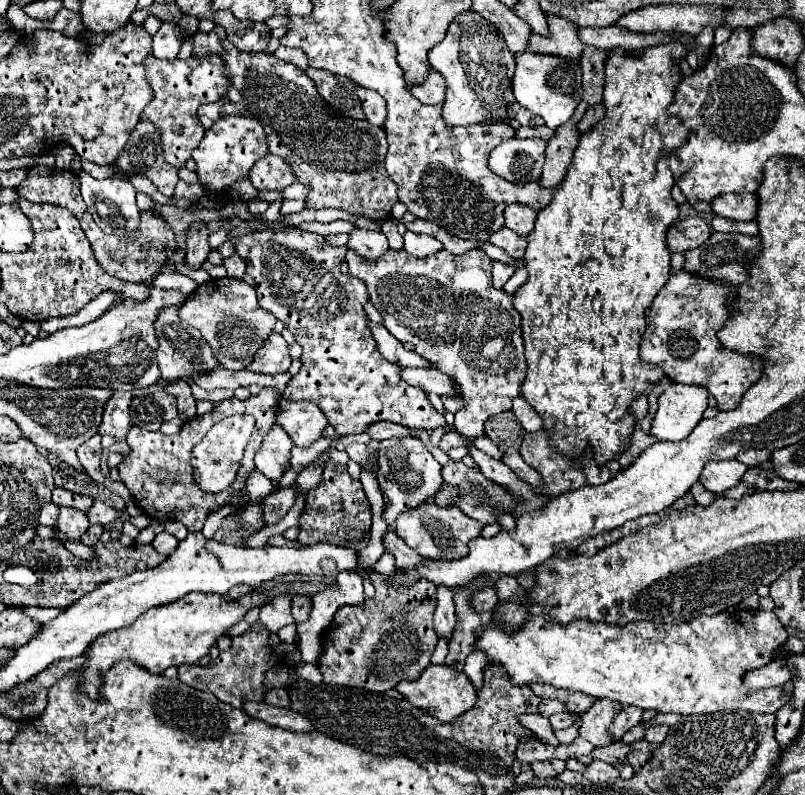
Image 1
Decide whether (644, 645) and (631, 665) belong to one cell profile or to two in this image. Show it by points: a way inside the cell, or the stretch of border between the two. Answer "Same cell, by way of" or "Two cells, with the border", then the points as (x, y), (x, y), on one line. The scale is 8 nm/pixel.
Same cell, by way of (636, 655)

